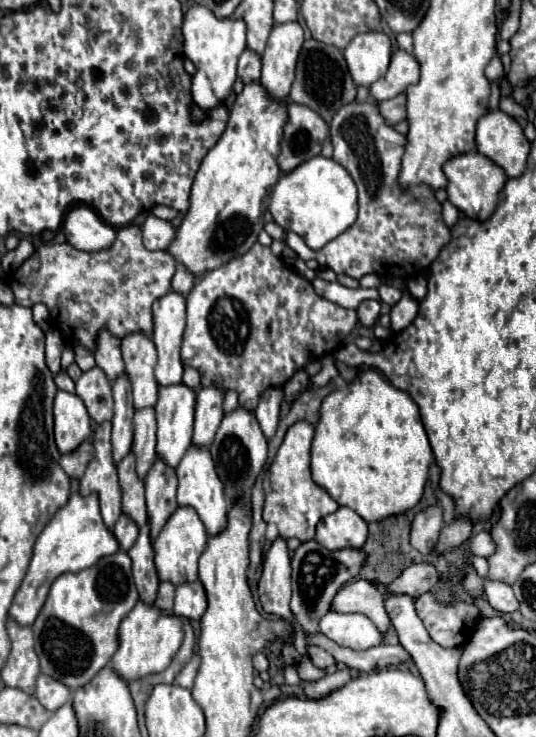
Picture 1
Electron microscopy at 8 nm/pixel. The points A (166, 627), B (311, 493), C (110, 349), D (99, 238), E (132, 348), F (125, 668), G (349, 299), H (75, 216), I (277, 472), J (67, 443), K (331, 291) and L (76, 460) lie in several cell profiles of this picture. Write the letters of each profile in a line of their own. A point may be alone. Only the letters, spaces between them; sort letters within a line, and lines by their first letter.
A F
B I
C
D H
E
G K
J
L

